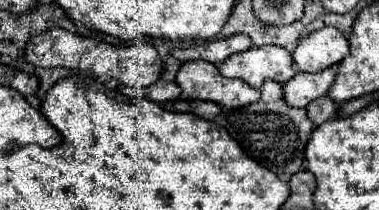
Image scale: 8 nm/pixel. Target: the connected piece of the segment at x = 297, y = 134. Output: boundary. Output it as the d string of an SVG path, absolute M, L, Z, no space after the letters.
M263 82L261 100L257 104L249 104L237 110L229 110L225 118L225 128L229 136L253 158L257 164L269 168L281 176L293 176L303 168L305 162L305 146L315 128L315 124L305 116L303 108L289 108L281 100L281 82Z

